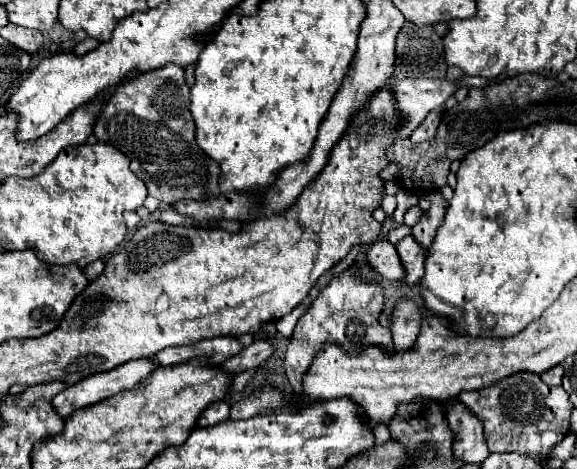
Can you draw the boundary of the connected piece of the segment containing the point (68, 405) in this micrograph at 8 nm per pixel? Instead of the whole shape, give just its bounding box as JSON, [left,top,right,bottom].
[54,359,160,417]

